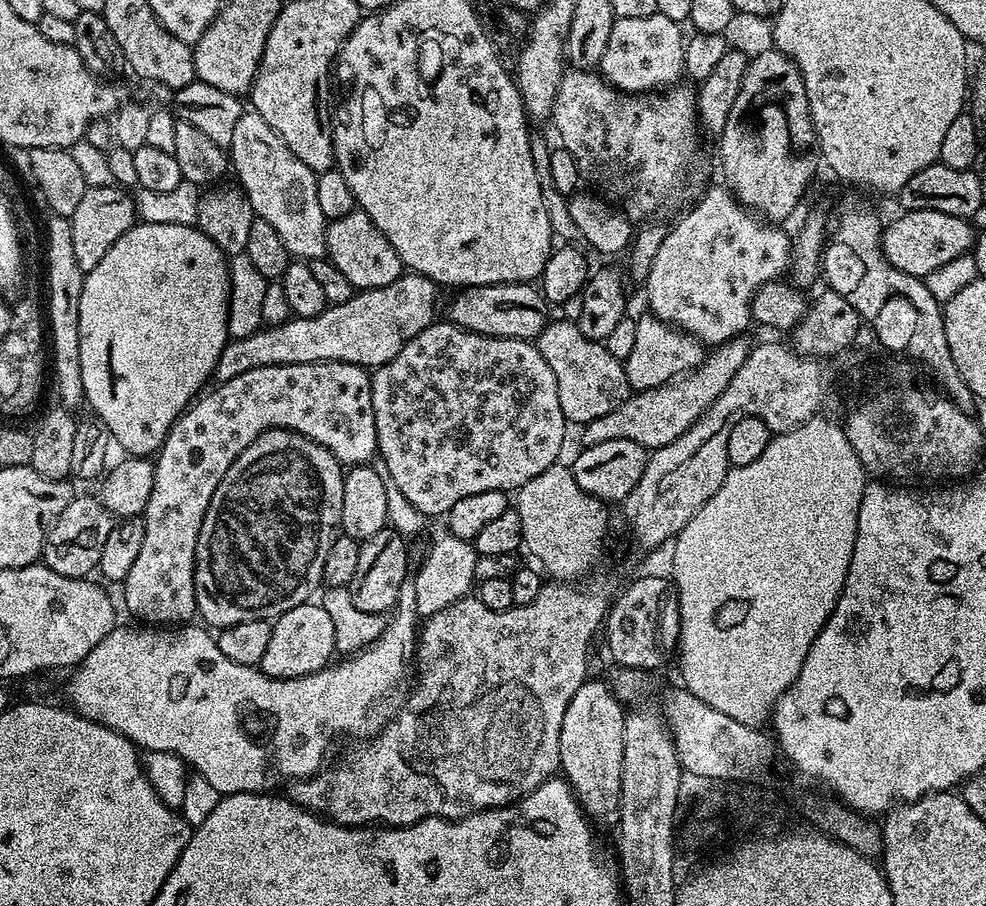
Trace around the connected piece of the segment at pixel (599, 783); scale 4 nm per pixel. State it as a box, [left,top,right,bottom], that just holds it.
[559,678,626,825]

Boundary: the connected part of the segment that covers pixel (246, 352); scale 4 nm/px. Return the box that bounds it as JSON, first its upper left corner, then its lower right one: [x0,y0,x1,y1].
[214,274,438,382]

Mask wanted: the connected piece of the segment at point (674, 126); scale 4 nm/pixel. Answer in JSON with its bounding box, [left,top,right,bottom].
[550,70,700,223]

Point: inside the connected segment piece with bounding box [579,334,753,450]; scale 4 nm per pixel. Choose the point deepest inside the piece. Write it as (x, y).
(653, 418)

